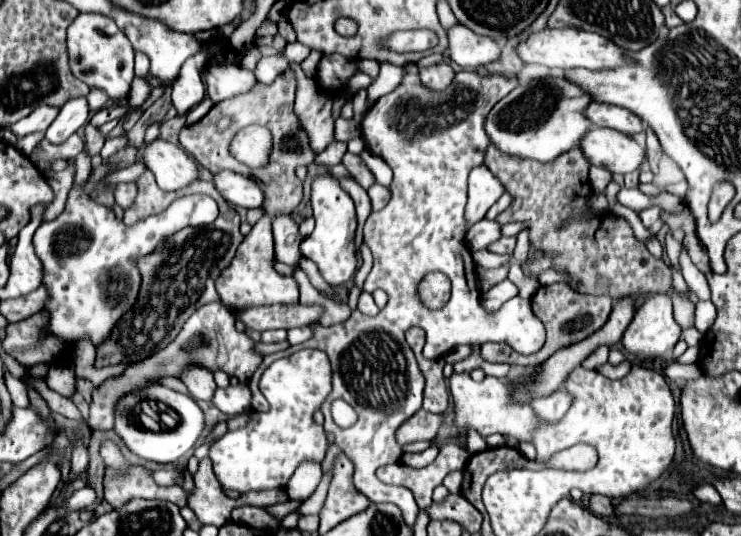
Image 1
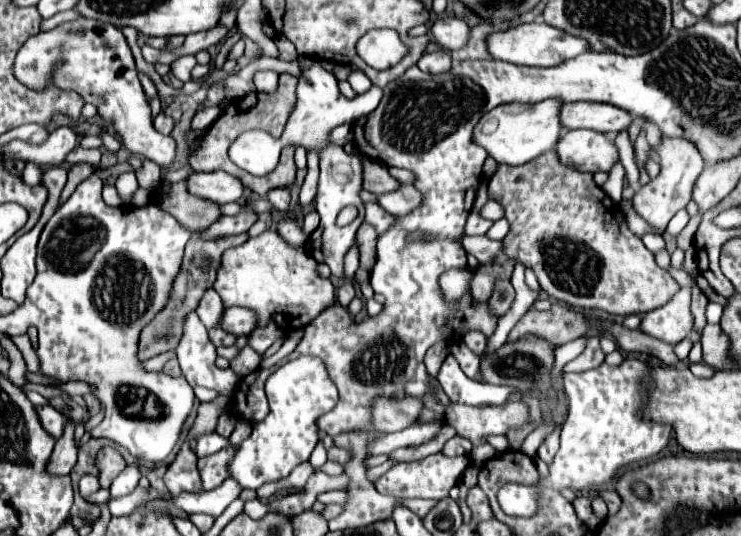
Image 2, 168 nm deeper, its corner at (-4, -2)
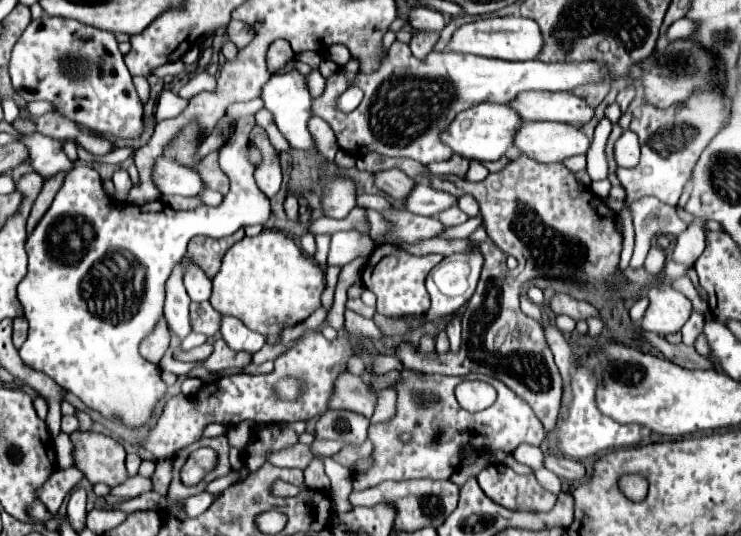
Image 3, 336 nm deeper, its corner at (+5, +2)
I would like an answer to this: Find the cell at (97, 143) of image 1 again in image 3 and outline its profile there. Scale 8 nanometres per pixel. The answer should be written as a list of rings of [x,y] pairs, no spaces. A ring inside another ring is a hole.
[[[56,173],[54,177],[46,179],[46,183],[44,183],[44,187],[42,187],[42,191],[40,191],[34,207],[32,207],[32,213],[28,217],[28,233],[36,227],[36,223],[42,219],[42,215],[48,211],[54,195],[60,191],[60,187],[64,183],[64,177],[66,177],[66,173]]]

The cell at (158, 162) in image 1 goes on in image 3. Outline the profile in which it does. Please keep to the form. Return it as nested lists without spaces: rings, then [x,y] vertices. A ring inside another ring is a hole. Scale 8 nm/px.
[[[44,15],[42,19],[34,19],[16,41],[8,71],[12,87],[26,101],[38,101],[38,99],[52,101],[58,113],[80,123],[82,127],[88,127],[106,137],[114,137],[118,141],[132,143],[144,135],[144,107],[138,99],[132,75],[126,69],[124,55],[118,49],[118,41],[110,31],[84,25],[76,19]]]

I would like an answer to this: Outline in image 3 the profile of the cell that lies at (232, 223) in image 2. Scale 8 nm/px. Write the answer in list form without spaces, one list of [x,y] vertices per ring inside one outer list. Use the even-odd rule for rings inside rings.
[[[252,99],[248,103],[234,103],[228,107],[226,115],[234,117],[236,119],[236,131],[234,135],[226,141],[228,145],[220,149],[220,167],[222,169],[228,169],[228,175],[230,175],[230,191],[224,195],[222,203],[218,207],[198,207],[194,211],[174,211],[172,207],[168,207],[164,201],[152,201],[152,203],[146,203],[146,205],[132,205],[132,203],[122,203],[122,201],[116,201],[116,199],[110,199],[104,191],[102,191],[102,179],[100,175],[90,167],[90,165],[74,165],[74,169],[66,175],[64,179],[64,187],[56,193],[54,197],[54,203],[52,207],[44,213],[44,217],[40,219],[40,223],[36,225],[36,229],[28,235],[28,241],[26,241],[26,253],[28,253],[28,273],[26,277],[20,281],[18,285],[18,301],[22,303],[22,309],[24,309],[24,317],[28,319],[30,323],[30,331],[28,331],[28,339],[26,343],[22,345],[20,349],[20,357],[22,361],[36,369],[36,371],[42,371],[46,373],[48,377],[52,377],[60,387],[64,387],[64,391],[74,391],[74,395],[78,399],[84,401],[84,405],[88,409],[94,409],[98,411],[102,417],[106,419],[112,419],[112,421],[120,421],[126,429],[138,433],[140,429],[148,427],[150,423],[150,417],[156,409],[156,405],[160,403],[160,399],[164,399],[166,395],[166,389],[168,385],[162,381],[162,371],[158,365],[154,363],[148,363],[146,359],[140,357],[136,345],[140,345],[140,341],[154,329],[154,325],[158,323],[158,319],[162,317],[162,307],[164,307],[164,287],[166,287],[166,281],[168,281],[168,275],[172,273],[172,267],[176,267],[176,263],[182,261],[184,257],[184,251],[186,251],[186,245],[192,237],[196,235],[204,235],[204,237],[214,237],[214,239],[222,239],[222,237],[228,237],[232,233],[236,233],[240,227],[248,227],[248,225],[254,225],[254,223],[264,223],[268,217],[270,217],[270,201],[266,199],[266,195],[256,187],[256,181],[254,181],[254,167],[248,163],[246,159],[246,145],[248,145],[248,137],[250,137],[250,131],[254,127],[254,115],[262,109],[262,101],[260,99]]]

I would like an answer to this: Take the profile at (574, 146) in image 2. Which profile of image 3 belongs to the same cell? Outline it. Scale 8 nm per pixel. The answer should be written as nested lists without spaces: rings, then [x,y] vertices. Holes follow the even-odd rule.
[[[534,121],[520,127],[516,147],[538,163],[562,163],[568,157],[586,155],[590,139],[574,125]]]

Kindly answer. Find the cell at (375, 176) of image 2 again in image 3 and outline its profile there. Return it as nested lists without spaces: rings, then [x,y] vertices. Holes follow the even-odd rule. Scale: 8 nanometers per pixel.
[[[396,169],[374,173],[374,183],[380,191],[384,191],[388,197],[392,197],[396,201],[404,199],[410,193],[410,189],[414,187],[412,179],[408,179],[408,175],[404,175],[402,171],[396,171]]]

